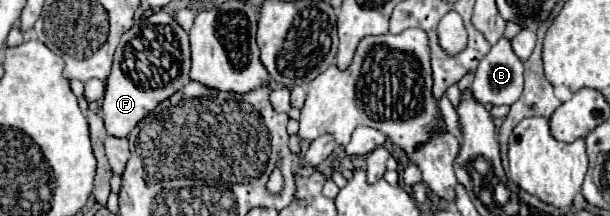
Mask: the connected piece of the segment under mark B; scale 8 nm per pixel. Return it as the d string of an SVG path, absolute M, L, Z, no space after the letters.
M501 38L479 62L471 92L485 108L511 106L519 100L523 94L523 62L515 56L507 38Z

